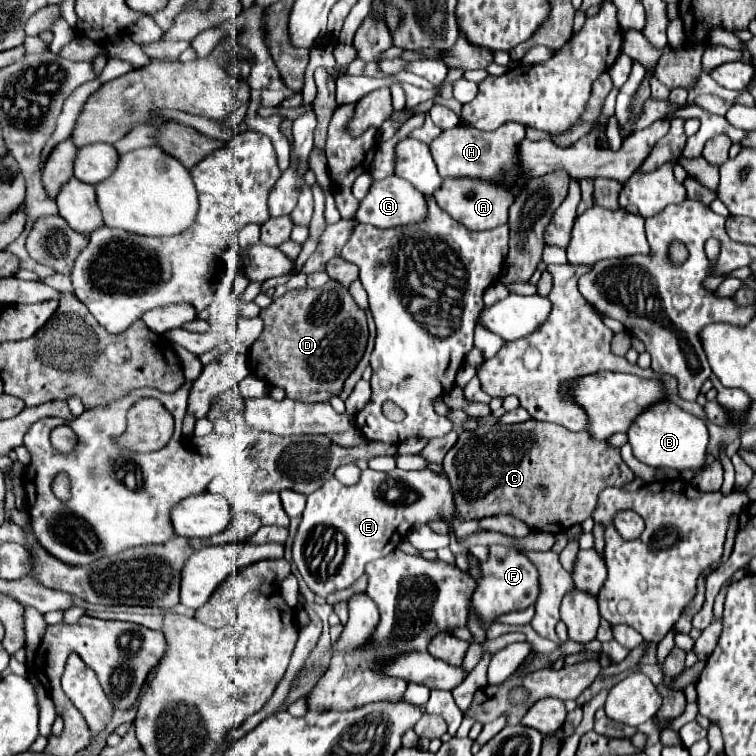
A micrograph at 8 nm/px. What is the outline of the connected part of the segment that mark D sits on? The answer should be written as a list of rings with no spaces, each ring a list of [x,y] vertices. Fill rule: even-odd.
[[[333,279],[319,289],[287,291],[283,297],[275,299],[267,309],[261,311],[261,319],[265,323],[263,333],[249,349],[251,373],[273,387],[281,387],[289,399],[305,403],[323,403],[341,393],[345,379],[361,361],[369,337],[365,311],[353,301],[349,289]]]

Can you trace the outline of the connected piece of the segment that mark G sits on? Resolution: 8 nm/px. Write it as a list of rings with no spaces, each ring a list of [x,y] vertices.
[[[393,175],[393,177],[387,177],[383,181],[373,181],[371,193],[367,193],[367,197],[361,201],[355,219],[359,223],[369,223],[369,225],[375,225],[379,229],[415,225],[415,223],[427,219],[427,199],[409,181],[403,181],[403,179]]]

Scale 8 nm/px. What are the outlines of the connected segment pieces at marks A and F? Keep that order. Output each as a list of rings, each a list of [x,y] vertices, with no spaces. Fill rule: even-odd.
[[[443,181],[439,193],[435,193],[437,205],[449,213],[455,221],[467,225],[467,229],[495,229],[507,223],[507,209],[515,197],[501,185],[487,185],[487,181]]]
[[[493,545],[489,551],[489,559],[481,563],[481,581],[477,583],[477,591],[473,595],[473,609],[485,629],[503,613],[527,609],[539,595],[539,575],[525,553],[501,545]]]

